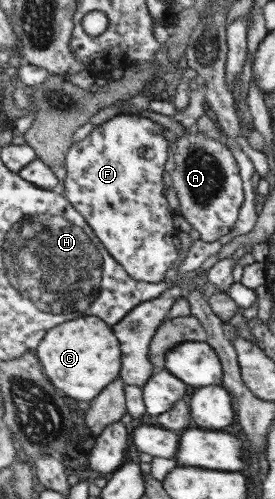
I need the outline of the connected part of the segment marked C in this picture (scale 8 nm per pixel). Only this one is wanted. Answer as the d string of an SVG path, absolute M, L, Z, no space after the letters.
M94 315L73 319L54 327L54 331L50 331L50 335L46 335L46 339L34 351L40 357L46 375L66 397L91 402L121 376L121 340L112 327L106 320Z

